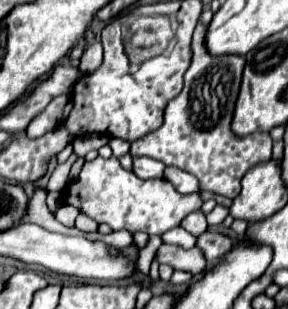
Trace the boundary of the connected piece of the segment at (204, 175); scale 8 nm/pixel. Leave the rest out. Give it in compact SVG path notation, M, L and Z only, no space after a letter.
M197 23L193 33L193 59L185 73L183 91L169 101L165 109L165 123L143 139L131 143L133 157L151 157L165 165L179 167L199 179L199 187L235 199L241 191L243 175L259 163L271 159L269 133L253 133L237 137L231 133L231 117L245 67L243 57L209 57L205 53L205 25Z

